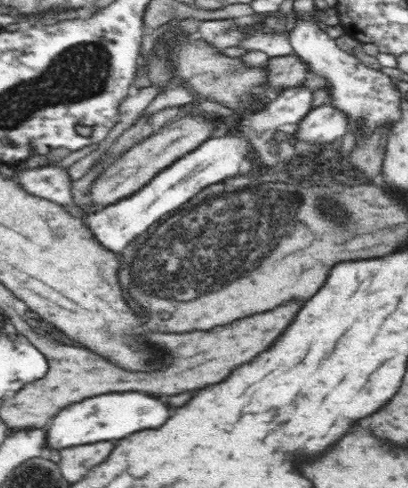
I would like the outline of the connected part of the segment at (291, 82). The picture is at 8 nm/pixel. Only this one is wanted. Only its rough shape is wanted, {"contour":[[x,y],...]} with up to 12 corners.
{"contour":[[294,54],[270,57],[268,88],[298,87],[308,78],[306,63]]}

